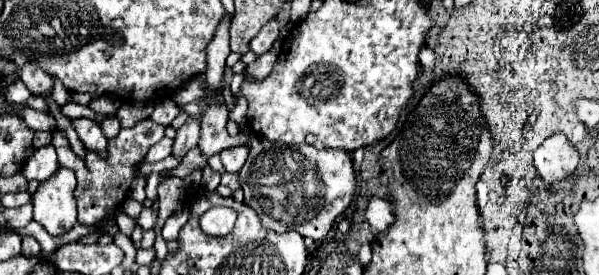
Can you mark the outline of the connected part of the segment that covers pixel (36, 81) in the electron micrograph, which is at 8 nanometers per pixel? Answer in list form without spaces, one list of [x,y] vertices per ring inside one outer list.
[[[26,64],[22,68],[18,68],[20,80],[28,86],[28,90],[32,94],[48,94],[48,90],[54,88],[54,80],[50,74],[46,74],[40,66],[36,64]]]

